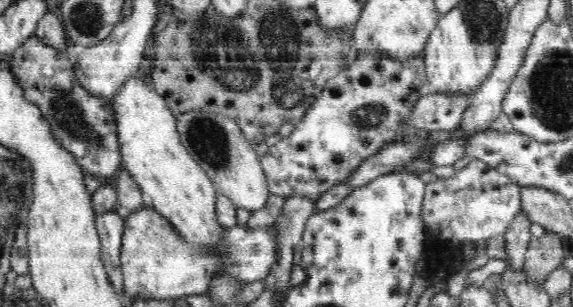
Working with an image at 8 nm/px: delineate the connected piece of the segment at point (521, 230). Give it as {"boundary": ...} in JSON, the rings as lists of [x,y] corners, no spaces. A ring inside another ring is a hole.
{"boundary":[[[521,209],[521,213],[514,218],[512,225],[504,233],[506,242],[506,263],[511,269],[523,269],[532,235],[530,233],[531,221]]]}

